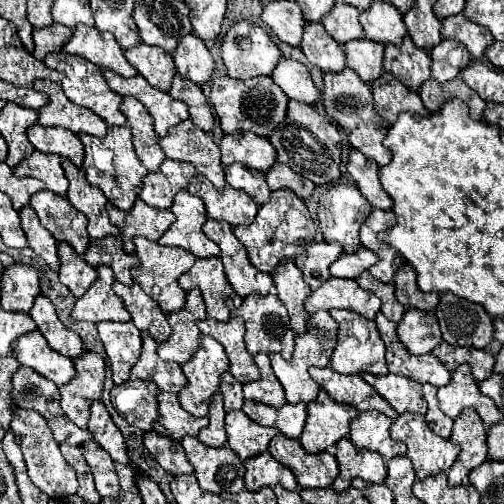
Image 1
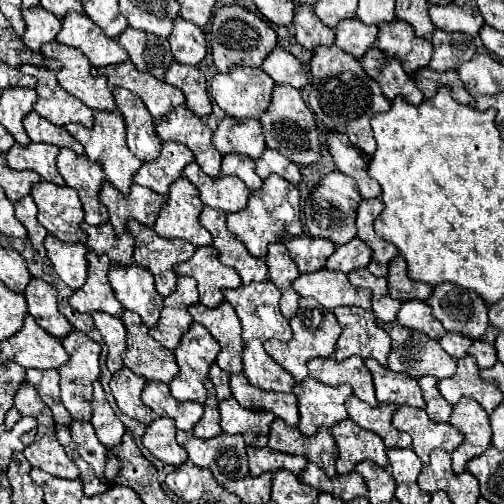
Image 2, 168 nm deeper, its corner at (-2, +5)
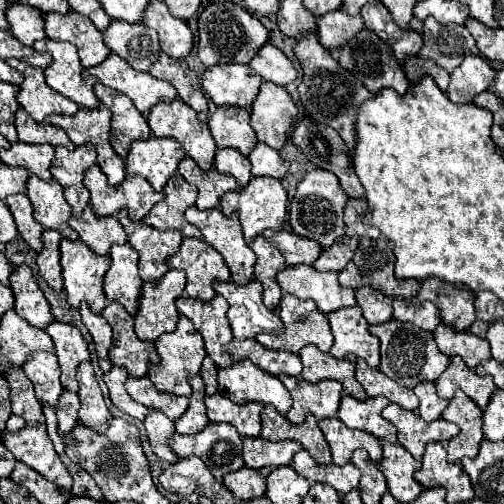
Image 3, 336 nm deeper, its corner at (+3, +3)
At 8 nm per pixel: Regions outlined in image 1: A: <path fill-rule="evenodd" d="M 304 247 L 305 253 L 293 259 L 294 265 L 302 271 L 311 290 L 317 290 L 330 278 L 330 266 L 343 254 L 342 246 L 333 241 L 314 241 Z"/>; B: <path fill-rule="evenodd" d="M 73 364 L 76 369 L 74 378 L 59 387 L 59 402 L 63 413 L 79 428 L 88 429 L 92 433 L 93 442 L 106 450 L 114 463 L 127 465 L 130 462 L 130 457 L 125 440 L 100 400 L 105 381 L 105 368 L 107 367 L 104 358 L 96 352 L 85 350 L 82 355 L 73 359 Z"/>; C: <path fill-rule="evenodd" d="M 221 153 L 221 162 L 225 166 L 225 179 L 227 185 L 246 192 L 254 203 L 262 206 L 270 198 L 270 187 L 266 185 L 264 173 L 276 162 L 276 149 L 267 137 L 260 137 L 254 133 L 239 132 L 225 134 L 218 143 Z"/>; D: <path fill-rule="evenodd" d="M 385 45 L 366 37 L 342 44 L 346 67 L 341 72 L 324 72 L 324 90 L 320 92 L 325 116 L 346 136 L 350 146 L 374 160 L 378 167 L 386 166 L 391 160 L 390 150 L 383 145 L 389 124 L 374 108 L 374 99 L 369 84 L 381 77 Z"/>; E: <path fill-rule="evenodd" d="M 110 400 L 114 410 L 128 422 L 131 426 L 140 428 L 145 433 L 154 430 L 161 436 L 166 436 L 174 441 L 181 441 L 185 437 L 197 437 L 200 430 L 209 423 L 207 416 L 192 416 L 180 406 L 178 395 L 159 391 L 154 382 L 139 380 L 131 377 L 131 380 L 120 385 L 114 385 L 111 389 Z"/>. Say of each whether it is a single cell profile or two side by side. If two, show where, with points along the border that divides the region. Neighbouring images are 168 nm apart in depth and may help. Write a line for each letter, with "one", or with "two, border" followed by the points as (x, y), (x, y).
A: one
B: two, border (99, 400), (95, 400), (89, 406), (87, 428)
C: two, border (225, 167), (234, 161), (240, 161), (252, 169), (263, 173)
D: two, border (346, 67), (353, 69), (368, 85)
E: two, border (159, 391), (156, 394), (157, 414), (153, 420), (153, 428)

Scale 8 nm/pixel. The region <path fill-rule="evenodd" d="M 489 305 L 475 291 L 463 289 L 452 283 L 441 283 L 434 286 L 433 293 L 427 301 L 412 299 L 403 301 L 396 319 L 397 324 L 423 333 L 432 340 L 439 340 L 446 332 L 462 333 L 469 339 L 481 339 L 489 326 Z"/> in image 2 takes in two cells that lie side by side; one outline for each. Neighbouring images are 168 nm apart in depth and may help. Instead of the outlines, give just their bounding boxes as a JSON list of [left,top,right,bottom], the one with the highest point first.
[[426,283,489,339],[396,299,446,340]]

